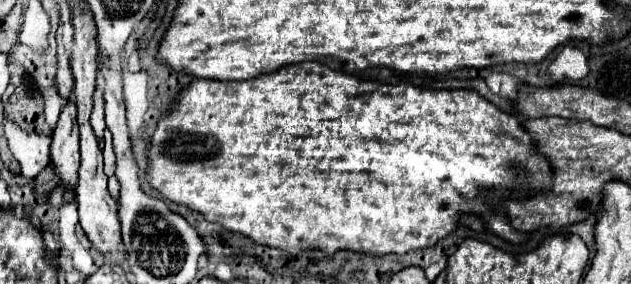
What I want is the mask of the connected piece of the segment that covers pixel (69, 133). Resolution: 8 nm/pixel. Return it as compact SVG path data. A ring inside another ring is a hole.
M74 95L66 99L66 105L60 113L56 129L52 131L50 145L52 163L56 173L62 177L62 185L66 189L78 183L78 167L80 167L80 151L78 151L78 121L76 121L76 105Z

